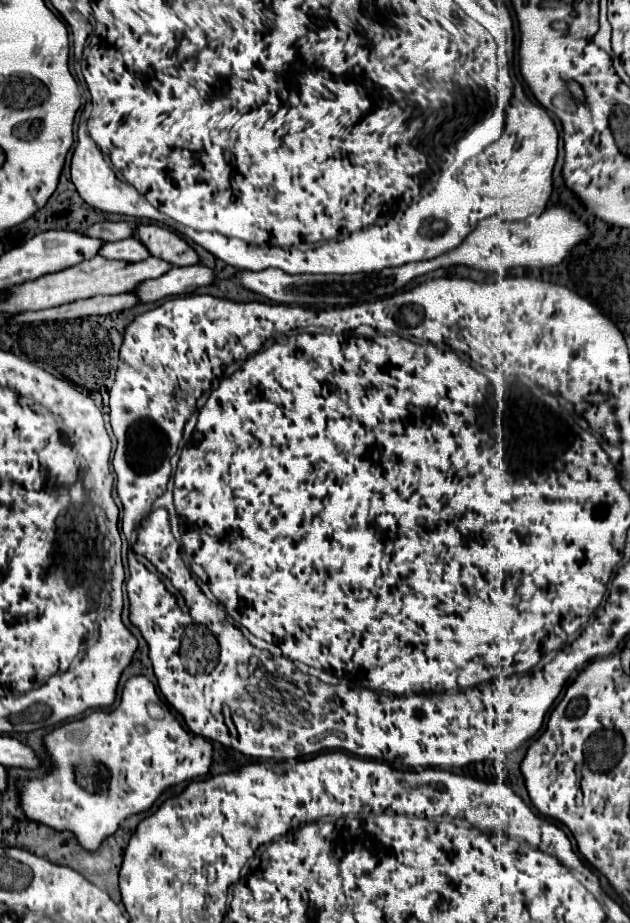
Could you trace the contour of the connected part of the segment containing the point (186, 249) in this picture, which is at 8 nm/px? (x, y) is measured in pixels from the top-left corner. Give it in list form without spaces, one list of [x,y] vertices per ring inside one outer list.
[[[138,224],[134,228],[132,238],[140,240],[150,256],[170,262],[172,266],[192,266],[198,264],[198,254],[192,250],[192,246],[186,244],[176,232],[156,226],[156,224]]]

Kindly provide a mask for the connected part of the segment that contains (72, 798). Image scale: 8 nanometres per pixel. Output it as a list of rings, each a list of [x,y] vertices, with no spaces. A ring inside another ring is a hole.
[[[132,676],[122,688],[116,710],[94,710],[82,720],[66,722],[48,732],[42,740],[50,758],[48,772],[42,778],[18,782],[22,814],[30,822],[50,826],[54,832],[70,832],[78,846],[96,852],[128,816],[146,812],[166,788],[206,776],[212,766],[212,742],[184,730],[174,714],[154,720],[146,710],[150,702],[162,704],[154,684],[146,676]],[[76,730],[86,732],[82,742],[72,738]],[[84,758],[100,760],[110,770],[112,778],[106,792],[90,794],[74,780],[74,766],[82,764]]]

